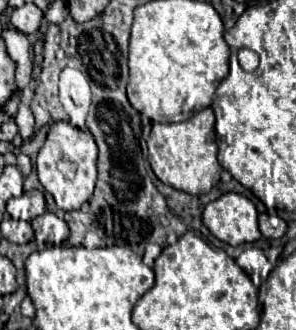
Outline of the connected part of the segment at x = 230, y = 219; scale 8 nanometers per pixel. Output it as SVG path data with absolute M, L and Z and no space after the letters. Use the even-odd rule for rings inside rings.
M227 192L203 210L203 222L215 238L231 246L261 238L255 204L237 192Z

